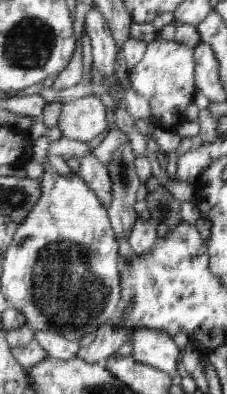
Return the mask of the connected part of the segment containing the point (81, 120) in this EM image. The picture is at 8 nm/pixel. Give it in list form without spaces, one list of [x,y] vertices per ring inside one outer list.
[[[87,95],[64,103],[58,122],[63,136],[89,142],[106,130],[106,106],[98,95]]]

